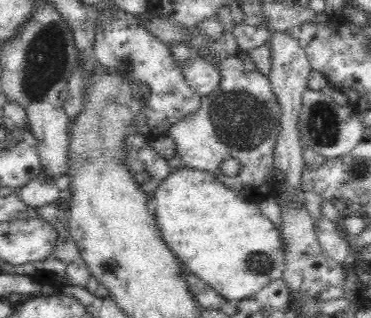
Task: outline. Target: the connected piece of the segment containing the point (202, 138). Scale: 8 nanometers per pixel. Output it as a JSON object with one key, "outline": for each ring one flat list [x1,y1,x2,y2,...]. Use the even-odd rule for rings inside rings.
{"outline":[[244,54,225,58,218,66,220,84,214,92,201,96,200,108,175,122,167,130,176,144,176,154,168,160,171,171,180,168,202,170,217,177,226,187,250,201,267,200,277,191,277,180,272,148,280,132,282,107,273,93,269,77,256,68,246,66],[226,156,240,161,240,172,227,176,221,172,220,162]]}

